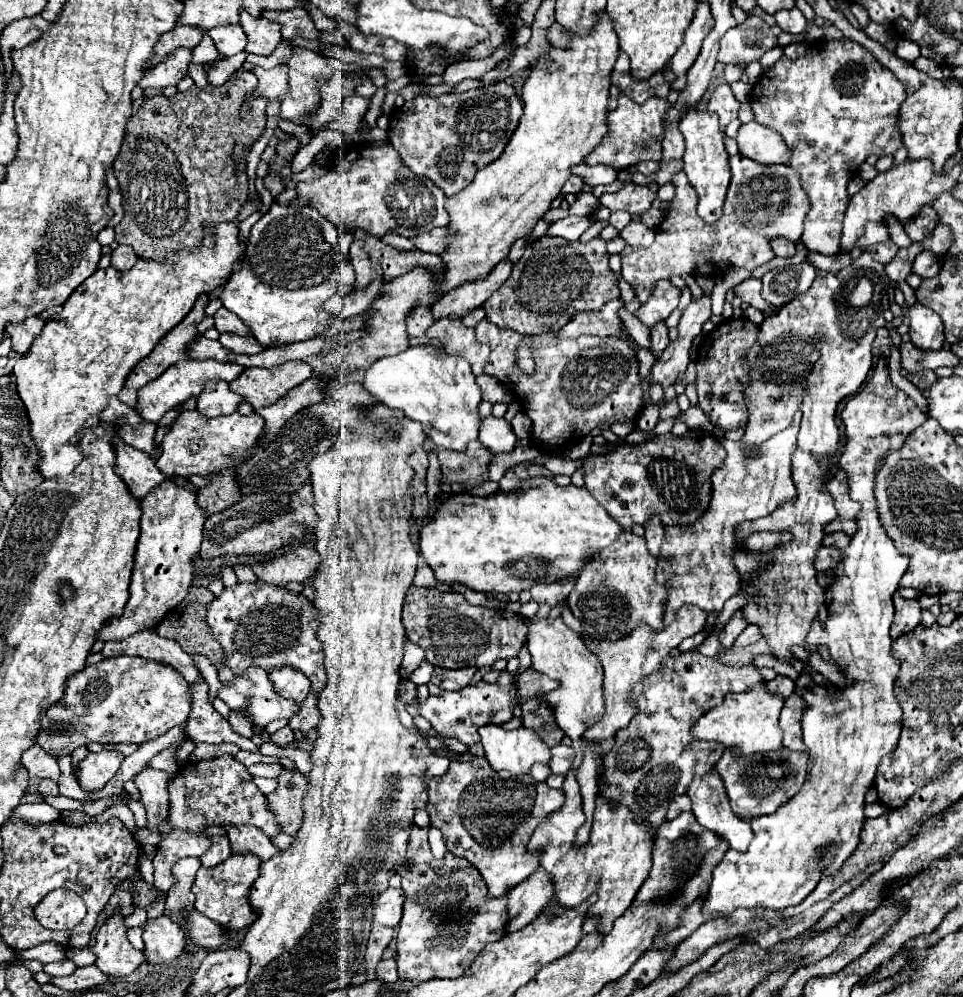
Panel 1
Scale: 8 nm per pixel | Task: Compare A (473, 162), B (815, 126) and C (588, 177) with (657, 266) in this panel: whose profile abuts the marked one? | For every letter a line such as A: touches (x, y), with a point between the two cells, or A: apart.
A: apart
B: touches (806, 194)
C: apart

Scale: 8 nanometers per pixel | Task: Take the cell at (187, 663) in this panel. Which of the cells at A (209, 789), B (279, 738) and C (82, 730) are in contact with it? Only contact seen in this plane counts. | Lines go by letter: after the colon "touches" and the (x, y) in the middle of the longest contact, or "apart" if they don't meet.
A: apart
B: apart
C: touches (153, 659)

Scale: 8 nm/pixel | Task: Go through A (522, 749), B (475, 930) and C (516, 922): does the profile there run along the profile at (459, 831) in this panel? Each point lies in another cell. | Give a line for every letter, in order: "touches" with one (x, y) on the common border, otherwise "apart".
A: touches (502, 771)
B: touches (474, 868)
C: touches (524, 879)

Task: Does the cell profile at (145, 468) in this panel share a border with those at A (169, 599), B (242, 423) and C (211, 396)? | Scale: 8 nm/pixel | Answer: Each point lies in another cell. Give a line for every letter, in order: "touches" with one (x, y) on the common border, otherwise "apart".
A: touches (174, 484)
B: touches (168, 473)
C: apart

